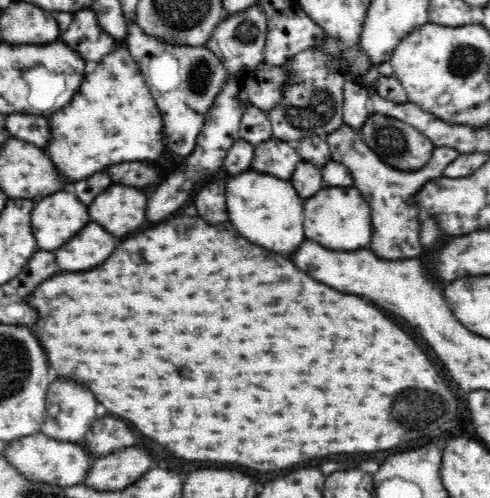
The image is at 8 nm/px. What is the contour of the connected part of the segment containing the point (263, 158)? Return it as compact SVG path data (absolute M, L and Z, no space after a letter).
M272 137L258 144L255 147L254 159L250 163L251 169L266 175L274 175L278 179L291 179L301 158L289 142Z

